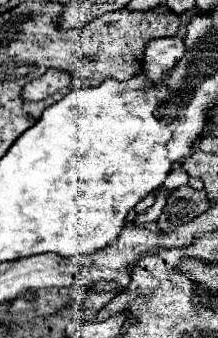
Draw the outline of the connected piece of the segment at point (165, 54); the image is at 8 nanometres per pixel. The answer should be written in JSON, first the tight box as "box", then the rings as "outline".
{"box":[145,37,185,73],"outline":[[[179,37],[153,39],[145,47],[145,61],[149,61],[149,63],[165,61],[165,73],[167,73],[179,63],[183,53],[185,53],[185,45],[183,45],[183,39],[179,39]]]}

